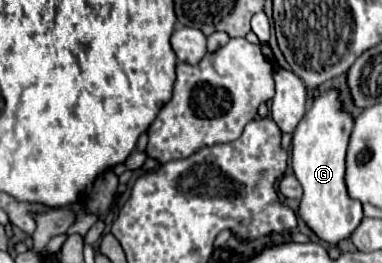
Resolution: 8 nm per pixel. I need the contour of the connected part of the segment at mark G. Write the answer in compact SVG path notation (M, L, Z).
M328 89L314 99L304 117L304 123L298 125L292 141L292 169L304 189L298 213L320 239L332 245L350 237L362 221L362 203L348 195L344 183L346 149L352 127L354 117L352 113L344 111L340 91Z

